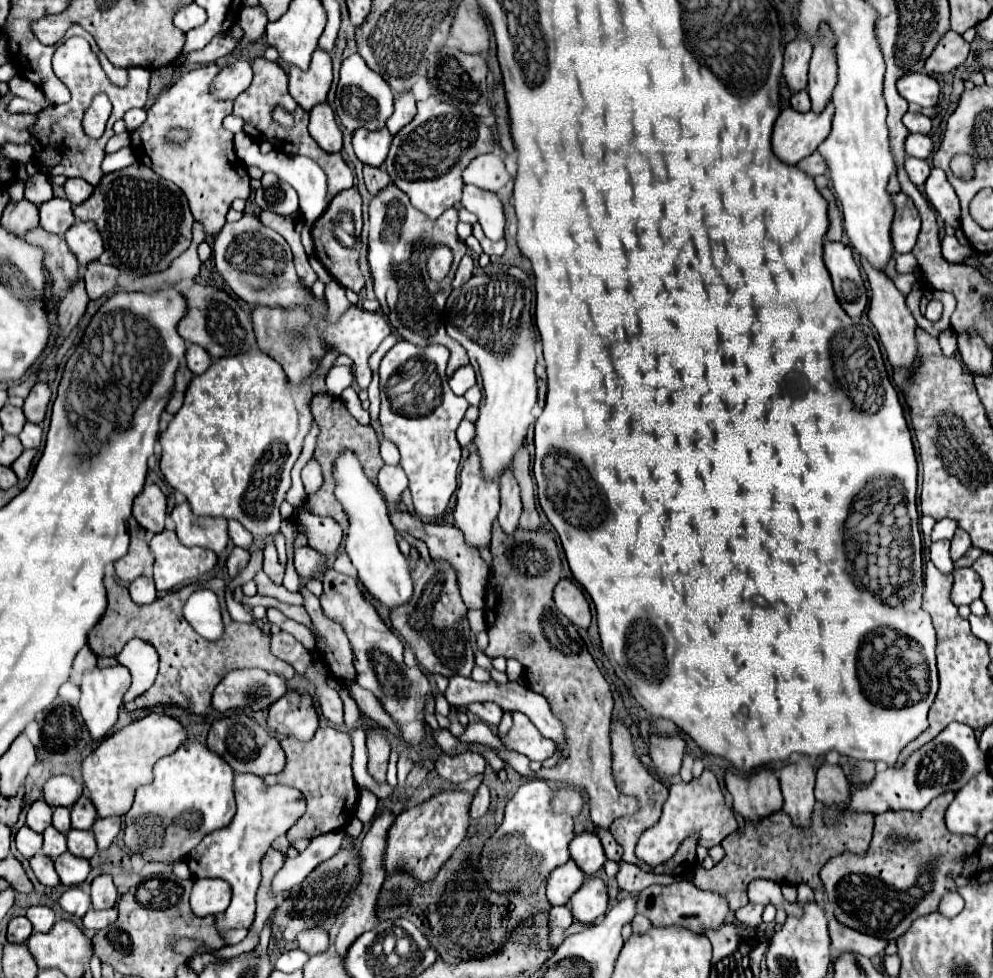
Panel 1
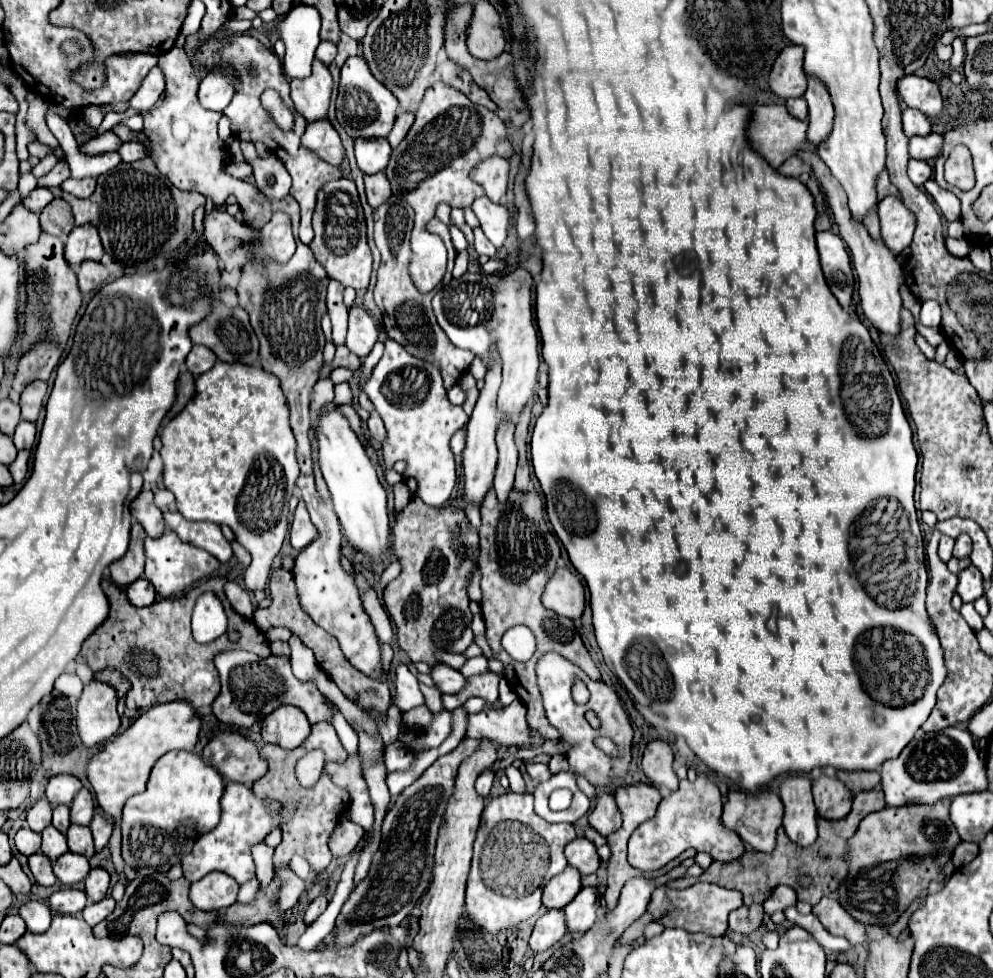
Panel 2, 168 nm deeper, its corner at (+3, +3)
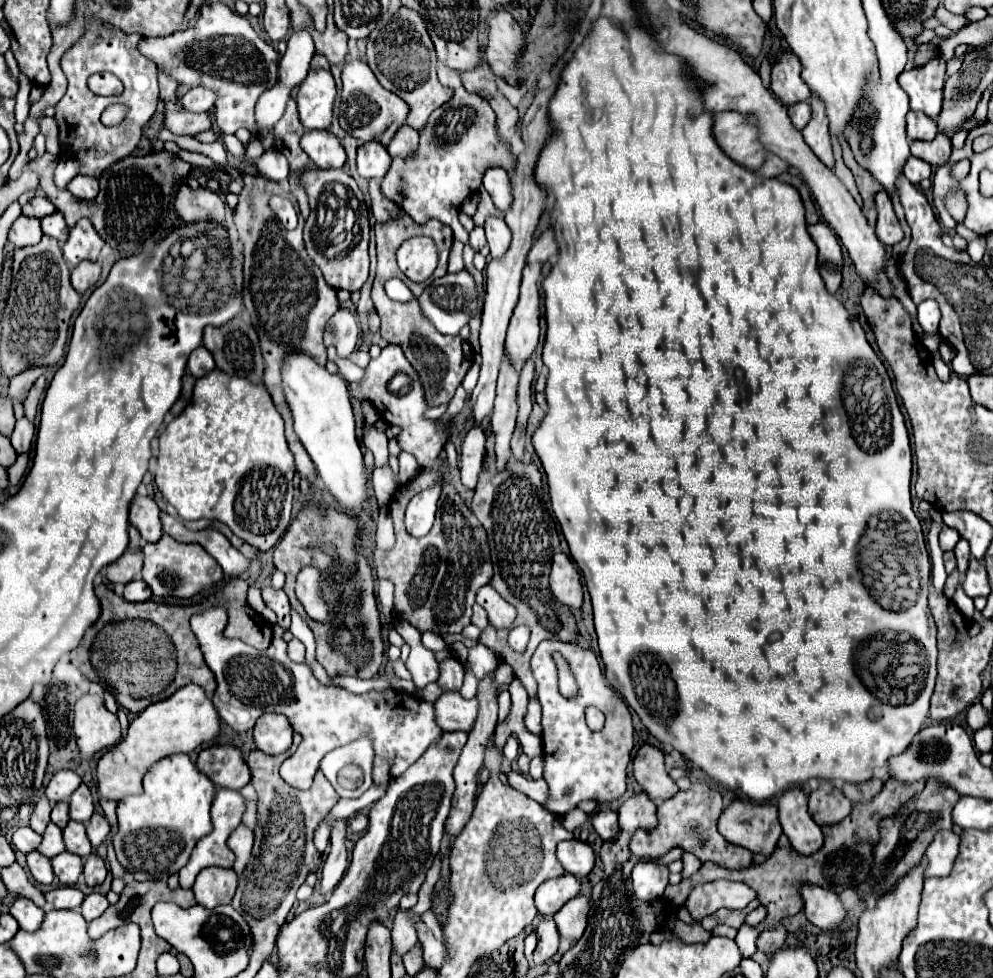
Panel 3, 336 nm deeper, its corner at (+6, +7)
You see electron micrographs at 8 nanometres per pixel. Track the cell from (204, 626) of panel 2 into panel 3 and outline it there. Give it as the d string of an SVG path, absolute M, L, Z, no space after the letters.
M214 605L190 619L190 627L200 643L204 659L216 675L218 687L212 703L220 719L224 719L236 733L250 731L256 719L264 713L282 713L288 717L292 729L304 739L296 753L280 767L280 775L288 785L308 789L320 759L328 751L342 747L360 735L370 735L374 739L374 783L386 783L390 777L402 775L432 743L440 741L444 731L436 723L434 703L416 701L416 697L398 691L354 695L340 687L324 687L316 681L308 665L294 663L288 657L286 641L282 637L274 637L270 647L260 651L240 639L226 639L220 631L220 627L226 625L226 619L228 615L222 605Z

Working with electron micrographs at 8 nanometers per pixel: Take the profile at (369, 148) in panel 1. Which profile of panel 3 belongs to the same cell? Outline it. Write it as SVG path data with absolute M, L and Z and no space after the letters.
M378 141L362 143L358 147L358 173L366 179L382 179L390 167L392 157Z

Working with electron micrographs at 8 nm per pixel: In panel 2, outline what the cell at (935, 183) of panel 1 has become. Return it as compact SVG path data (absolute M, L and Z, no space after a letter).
M929 179L923 187L933 197L933 201L939 205L939 209L945 215L947 221L957 221L959 219L959 199L951 191L945 191L939 185L935 185L933 179Z

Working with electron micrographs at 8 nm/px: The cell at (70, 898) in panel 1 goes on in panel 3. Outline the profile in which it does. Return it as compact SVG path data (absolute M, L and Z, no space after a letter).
M56 887L46 893L46 901L52 909L78 909L84 901L84 893L76 887Z

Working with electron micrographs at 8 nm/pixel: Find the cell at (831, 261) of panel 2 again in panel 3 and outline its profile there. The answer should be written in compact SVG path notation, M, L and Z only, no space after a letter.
M820 221L816 225L808 227L808 233L812 235L814 243L818 245L818 269L826 283L826 289L836 295L842 283L842 249L838 243L838 237L832 233L828 223Z

